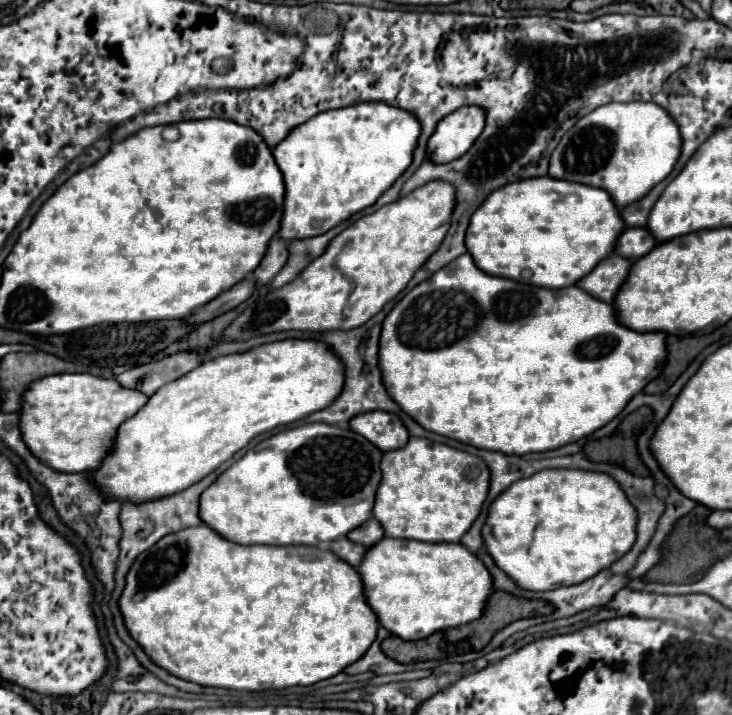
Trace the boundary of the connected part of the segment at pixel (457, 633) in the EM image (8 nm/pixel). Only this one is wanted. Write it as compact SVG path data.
M492 592L482 616L470 624L446 630L444 636L448 642L460 642L468 640L472 650L478 650L488 644L488 640L508 626L514 620L520 618L530 618L530 616L544 616L550 614L552 608L548 604L542 604L538 600L524 600L524 598L514 598L506 592Z

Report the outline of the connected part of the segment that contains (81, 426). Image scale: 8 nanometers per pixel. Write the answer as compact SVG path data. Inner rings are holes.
M62 374L62 376L46 376L42 380L34 380L30 388L22 394L20 404L20 434L28 450L46 466L58 472L90 472L98 468L104 454L110 450L112 438L116 434L118 424L126 418L134 416L138 408L148 402L148 396L140 392L126 390L116 384L114 378L98 378L92 374Z

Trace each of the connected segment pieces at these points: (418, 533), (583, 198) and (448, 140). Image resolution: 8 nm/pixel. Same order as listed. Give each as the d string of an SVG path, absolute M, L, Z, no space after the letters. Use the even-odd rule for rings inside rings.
M410 438L404 448L384 452L380 460L380 470L382 480L376 490L372 516L380 522L380 526L384 528L384 536L388 538L410 538L422 542L460 542L462 534L480 514L490 484L490 472L478 456L426 438Z
M544 176L494 190L474 212L464 242L482 272L556 290L572 286L608 256L622 230L624 222L606 192Z
M466 106L452 112L450 116L438 122L434 134L430 136L426 160L434 164L446 164L460 158L480 136L482 128L484 128L482 108Z

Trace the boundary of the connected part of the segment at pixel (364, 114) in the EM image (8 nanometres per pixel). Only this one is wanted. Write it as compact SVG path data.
M356 104L342 110L326 110L294 128L286 140L272 150L286 184L284 214L278 238L290 242L320 236L338 226L342 220L348 220L352 214L372 206L378 196L386 192L410 166L418 132L418 120L414 120L410 112L398 112L398 108L390 108L388 104Z

